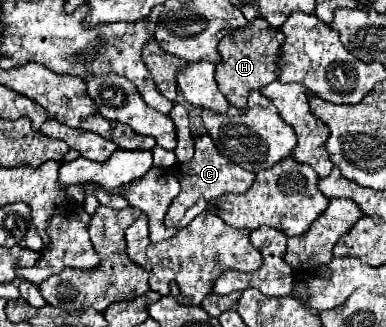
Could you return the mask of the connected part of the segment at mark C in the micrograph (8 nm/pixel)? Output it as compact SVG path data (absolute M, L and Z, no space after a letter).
M202 134L198 136L196 140L196 152L194 152L194 158L192 162L188 164L176 164L176 176L180 180L180 186L182 186L182 194L176 196L168 208L168 214L166 214L166 220L164 224L168 226L178 226L178 222L184 218L186 210L192 208L198 200L214 200L214 198L220 198L222 194L244 194L250 190L250 186L254 184L254 174L252 172L246 172L244 168L232 164L230 160L226 160L214 146L212 138L208 134Z

